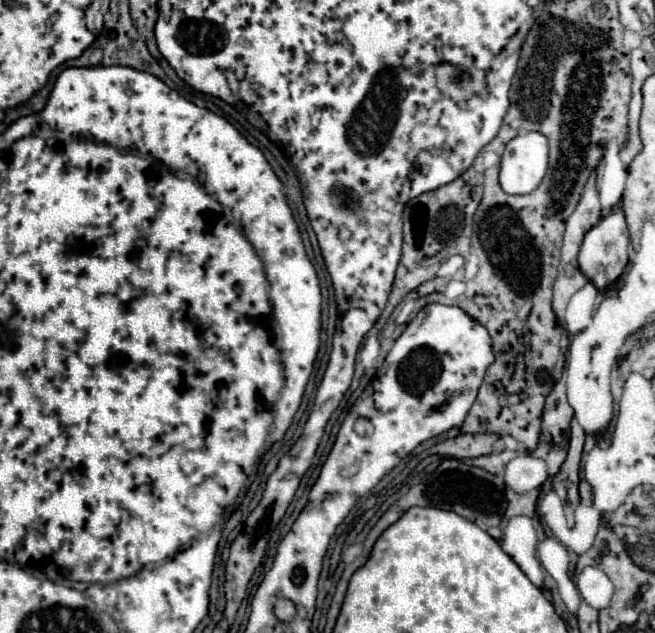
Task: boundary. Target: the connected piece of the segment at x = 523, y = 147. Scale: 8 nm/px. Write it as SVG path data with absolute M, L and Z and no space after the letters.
M528 132L510 140L502 154L500 186L506 194L530 194L548 168L548 140L540 132Z

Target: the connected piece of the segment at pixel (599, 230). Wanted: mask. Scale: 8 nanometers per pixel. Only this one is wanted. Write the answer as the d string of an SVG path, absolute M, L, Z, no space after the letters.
M616 204L612 208L612 214L602 218L598 222L598 226L594 226L586 234L584 244L580 248L580 256L578 256L578 268L598 290L608 290L624 272L624 268L628 264L628 252L630 252L630 236L628 236L622 208L620 208L620 204Z

